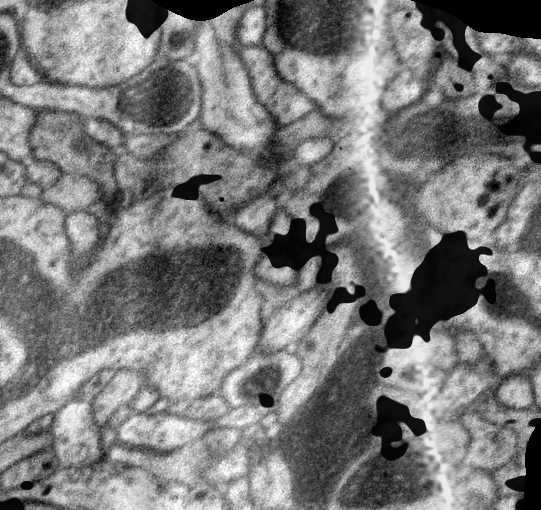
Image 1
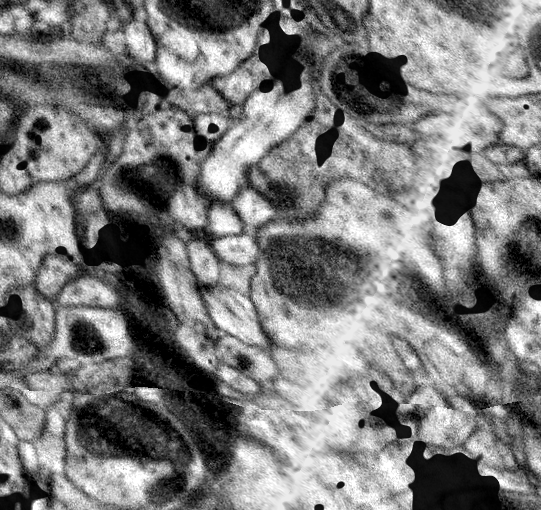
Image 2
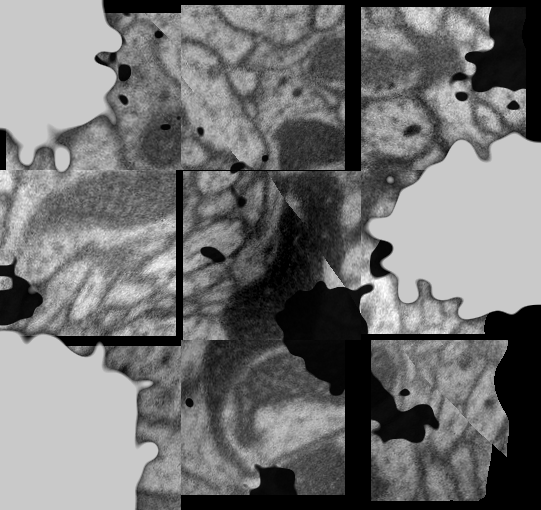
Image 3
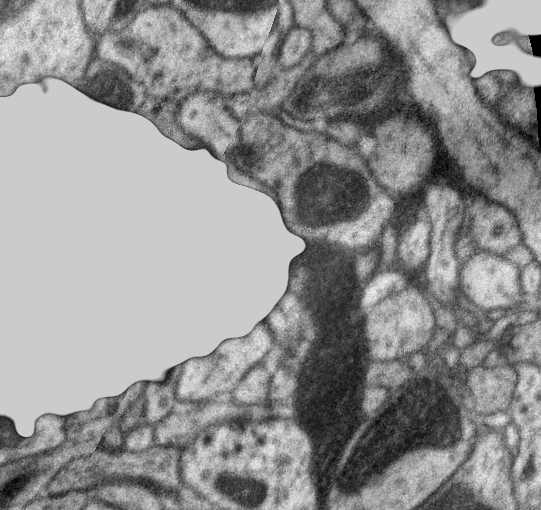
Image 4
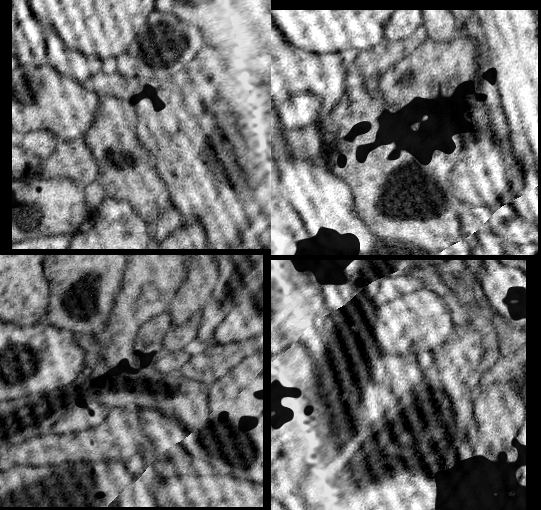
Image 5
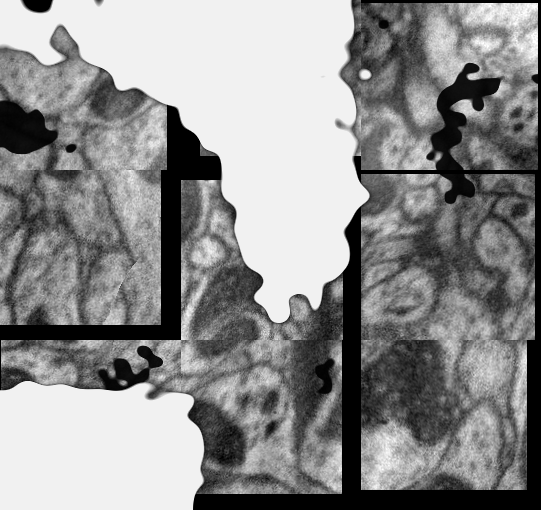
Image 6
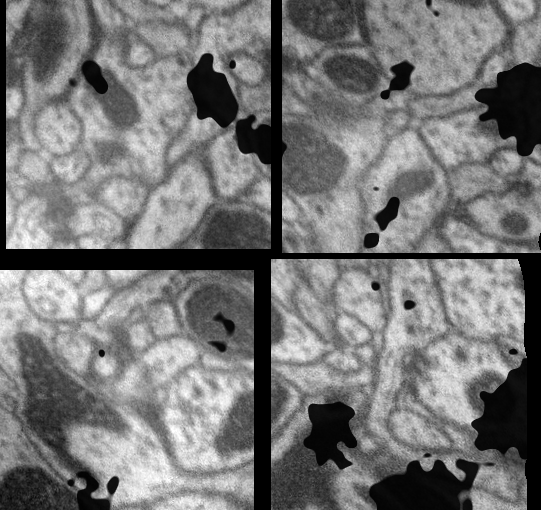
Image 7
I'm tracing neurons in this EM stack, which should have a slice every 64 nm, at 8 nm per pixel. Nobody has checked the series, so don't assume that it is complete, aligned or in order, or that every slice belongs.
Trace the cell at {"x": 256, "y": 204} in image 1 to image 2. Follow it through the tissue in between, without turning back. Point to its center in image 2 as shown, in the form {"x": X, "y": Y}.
{"x": 253, "y": 212}

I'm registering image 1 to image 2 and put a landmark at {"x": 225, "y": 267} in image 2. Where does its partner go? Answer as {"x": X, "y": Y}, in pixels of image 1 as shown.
{"x": 287, "y": 283}

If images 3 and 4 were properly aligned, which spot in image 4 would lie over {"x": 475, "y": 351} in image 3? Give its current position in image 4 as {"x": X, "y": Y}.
{"x": 510, "y": 365}

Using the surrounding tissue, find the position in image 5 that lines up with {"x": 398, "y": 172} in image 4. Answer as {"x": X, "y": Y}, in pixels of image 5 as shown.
{"x": 477, "y": 186}

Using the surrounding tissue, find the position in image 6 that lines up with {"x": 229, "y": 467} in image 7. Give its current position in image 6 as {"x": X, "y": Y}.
{"x": 224, "y": 466}

